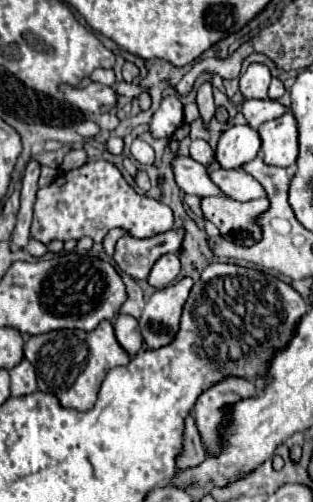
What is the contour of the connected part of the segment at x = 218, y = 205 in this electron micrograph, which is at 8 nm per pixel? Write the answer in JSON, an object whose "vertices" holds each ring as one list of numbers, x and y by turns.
{"vertices":[[211,196,201,200,201,208,207,220,211,220,223,238,239,246,253,246,261,240,263,232,257,218,269,210,269,200,249,200,237,202,229,196]]}

